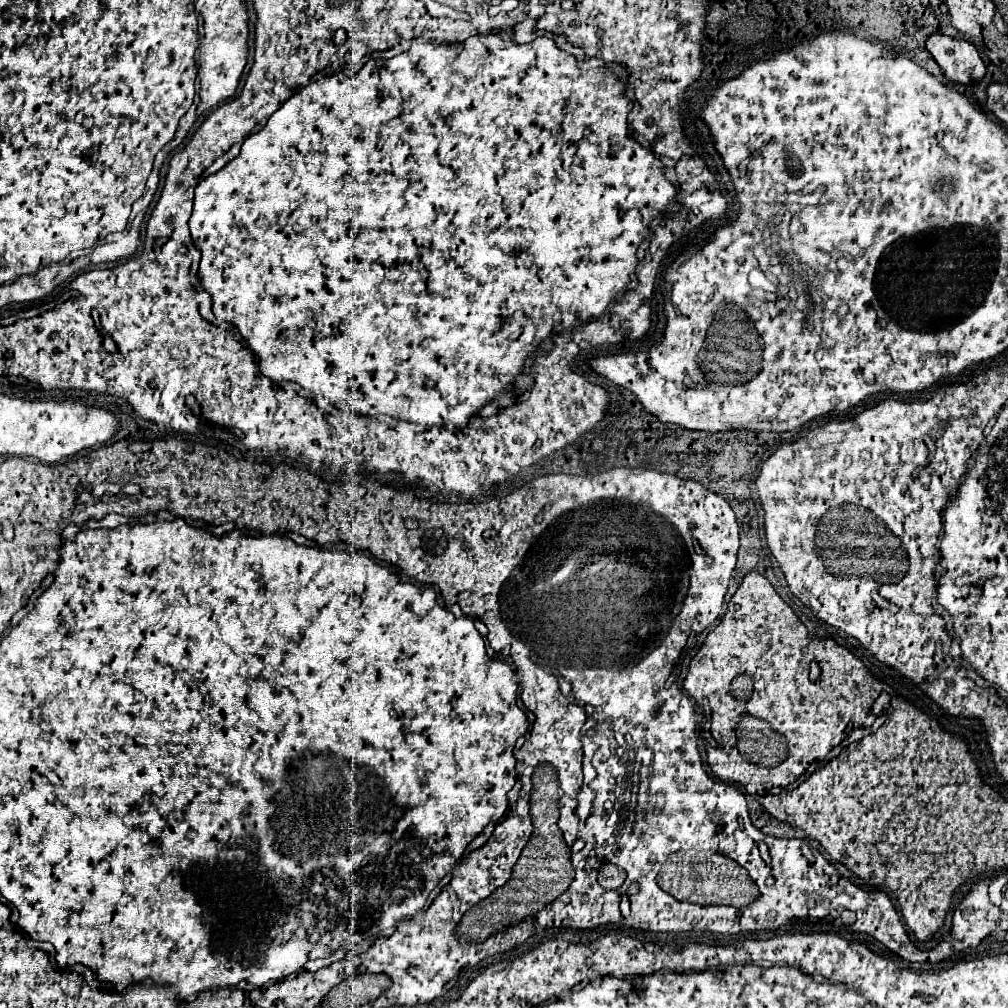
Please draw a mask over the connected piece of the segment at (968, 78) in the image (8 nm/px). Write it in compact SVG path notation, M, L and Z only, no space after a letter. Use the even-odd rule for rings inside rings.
M934 33L926 39L926 49L932 53L950 81L968 85L986 75L986 65L976 47L964 39L952 39L948 35Z

